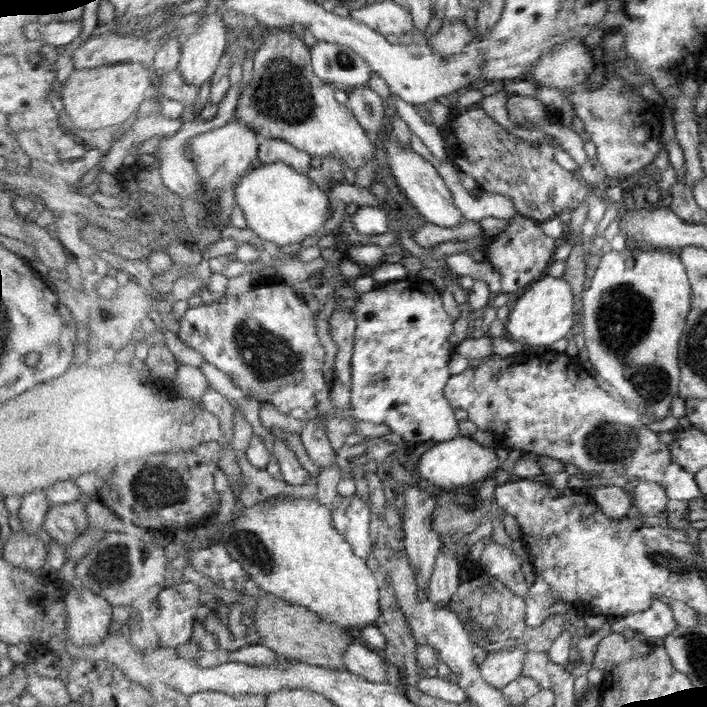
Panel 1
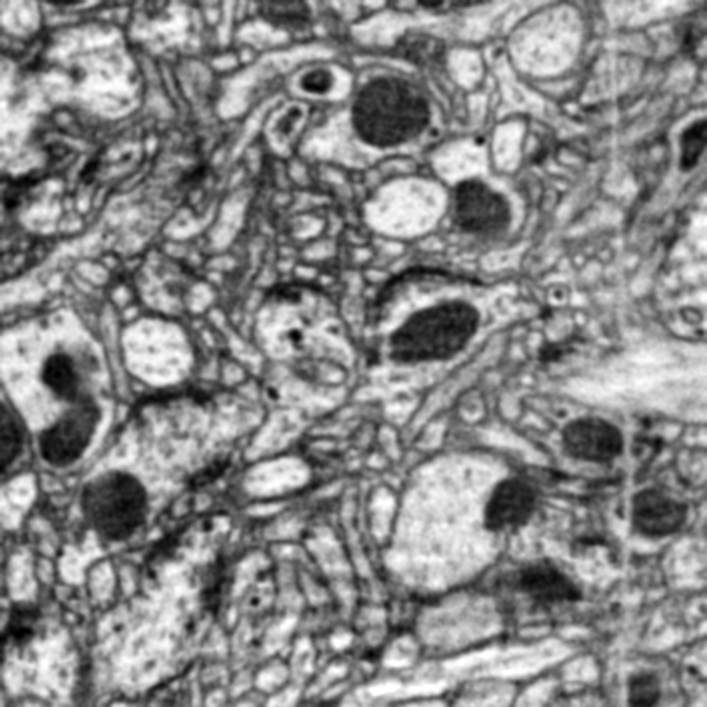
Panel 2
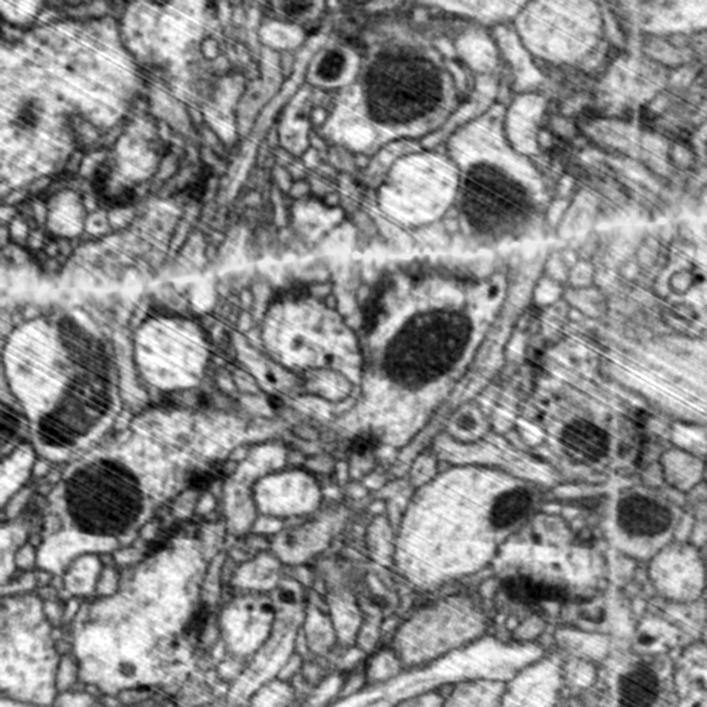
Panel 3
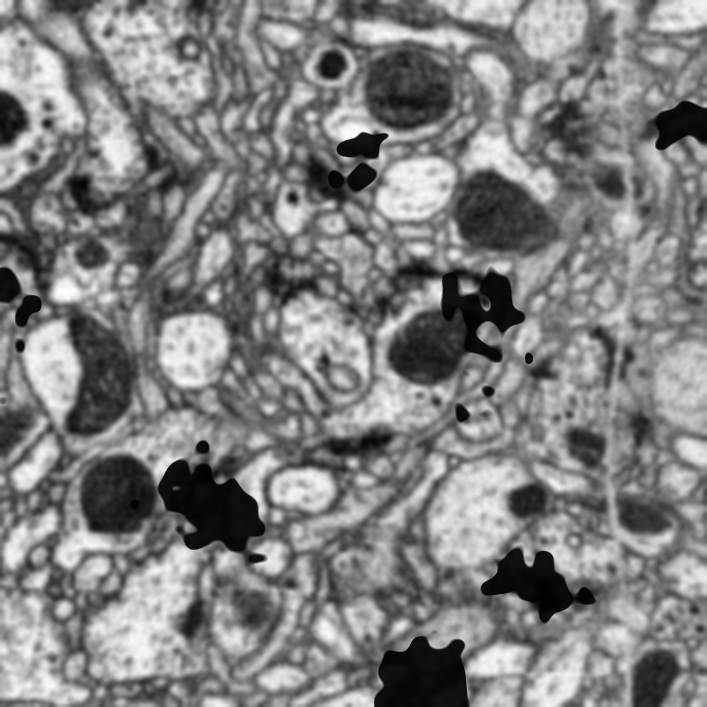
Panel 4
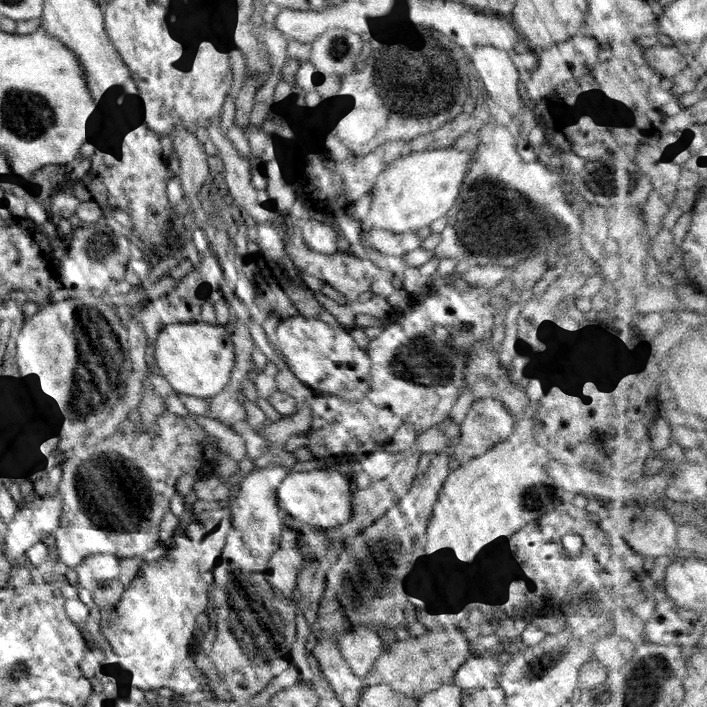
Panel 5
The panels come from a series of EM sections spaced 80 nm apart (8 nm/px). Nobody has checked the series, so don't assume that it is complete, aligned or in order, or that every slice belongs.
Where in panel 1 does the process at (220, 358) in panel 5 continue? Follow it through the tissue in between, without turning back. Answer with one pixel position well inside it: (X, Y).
(544, 314)

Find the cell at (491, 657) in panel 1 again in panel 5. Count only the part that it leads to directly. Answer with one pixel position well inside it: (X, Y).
(300, 700)

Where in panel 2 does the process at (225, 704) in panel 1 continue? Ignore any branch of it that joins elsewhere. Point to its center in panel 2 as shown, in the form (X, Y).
(583, 669)

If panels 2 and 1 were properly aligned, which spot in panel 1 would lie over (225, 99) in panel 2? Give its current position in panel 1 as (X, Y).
(415, 81)

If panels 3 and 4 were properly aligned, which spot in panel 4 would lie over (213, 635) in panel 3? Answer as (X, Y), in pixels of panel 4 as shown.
(212, 621)

